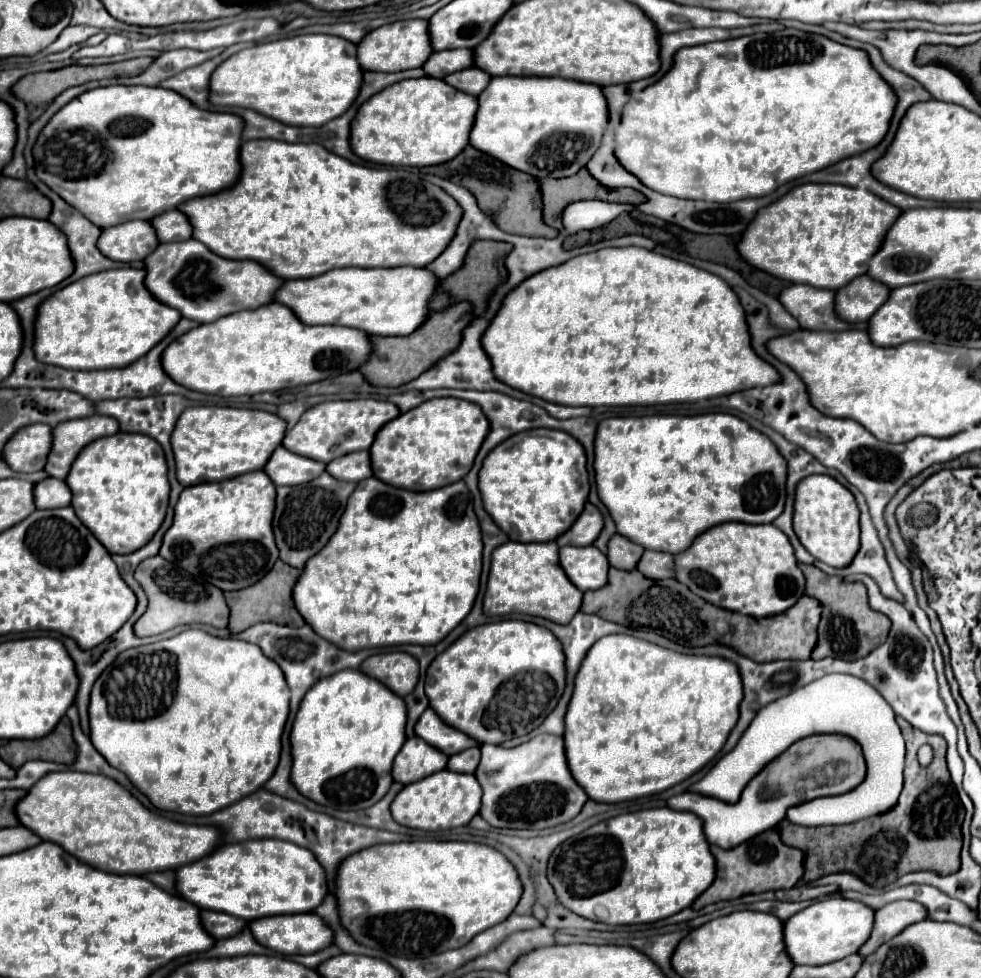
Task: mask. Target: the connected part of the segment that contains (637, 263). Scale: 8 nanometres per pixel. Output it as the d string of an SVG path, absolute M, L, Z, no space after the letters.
M626 246L626 248L604 248L598 252L590 252L584 256L576 256L570 262L560 266L542 270L542 274L534 274L526 278L516 290L512 290L492 324L488 326L482 346L488 352L496 378L510 384L516 390L538 396L548 402L564 404L564 406L654 406L654 404L684 404L684 402L700 402L706 398L734 394L738 390L750 390L750 386L770 386L770 382L778 382L778 372L768 362L762 362L754 350L750 350L750 330L746 324L746 312L736 296L736 292L728 286L720 276L696 268L688 262L680 262L646 248Z

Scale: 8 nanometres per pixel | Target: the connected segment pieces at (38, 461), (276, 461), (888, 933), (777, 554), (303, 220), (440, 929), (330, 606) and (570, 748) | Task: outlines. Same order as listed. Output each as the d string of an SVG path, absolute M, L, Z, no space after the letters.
M32 424L26 430L18 430L14 438L10 438L10 446L6 446L4 460L14 472L38 472L46 464L46 456L50 450L50 426Z
M278 446L266 462L264 472L270 476L274 486L298 486L318 478L318 474L322 474L324 468L326 464L322 462L298 456L286 450L284 446Z
M898 900L890 902L874 914L874 930L868 942L860 948L860 954L868 956L884 942L898 936L906 926L916 924L918 920L926 920L926 906L914 900Z
M740 522L718 524L718 526L702 532L702 536L698 536L688 550L676 554L674 566L676 566L674 578L678 582L682 582L684 586L688 586L694 594L704 598L706 602L726 608L726 610L742 612L742 614L748 614L754 618L780 614L780 612L788 610L790 606L794 606L800 596L804 596L804 576L802 576L800 568L796 566L794 550L792 550L786 534L772 524L760 524L760 526L744 524L744 522L742 524Z
M248 140L246 144L242 144L240 162L242 162L242 174L240 174L240 180L236 182L236 186L232 186L230 190L212 194L212 196L194 198L192 202L184 202L180 206L180 210L184 210L188 214L190 224L194 226L194 238L198 238L198 242L208 246L210 250L214 250L214 254L230 258L230 260L256 260L262 266L266 266L270 272L274 272L286 280L314 278L332 268L348 268L348 266L356 266L356 268L418 266L418 268L424 268L430 262L434 262L434 258L438 258L438 254L442 254L442 250L446 250L446 246L450 244L450 238L454 236L454 230L458 228L458 222L462 220L462 208L440 186L420 180L416 174L412 174L408 170L368 168L368 166L352 164L350 160L346 160L338 154L330 154L320 144L290 144L290 142L282 142L282 140Z
M400 842L360 850L340 864L336 878L340 920L352 938L364 946L406 958L426 958L462 948L474 934L504 922L522 898L518 870L496 848L476 842Z
M366 478L358 482L354 494L350 494L350 502L342 514L342 522L338 522L338 530L334 532L330 542L314 558L310 558L310 562L306 562L292 590L292 600L300 616L306 620L306 624L310 624L316 634L322 634L322 638L326 638L328 642L334 642L334 646L342 650L358 652L364 648L382 648L382 646L400 646L400 644L428 646L444 640L448 632L468 616L478 594L480 572L482 572L482 536L480 536L478 518L472 508L472 496L462 480L436 490L428 490L428 492L412 492L412 490L384 484L378 478Z
M610 634L606 638L600 638L582 660L580 672L574 682L574 694L566 712L566 732L564 732L564 744L566 744L566 758L570 772L574 780L584 788L584 792L596 800L596 802L624 802L634 800L642 796L660 794L698 770L702 770L708 762L716 758L716 754L726 744L732 728L738 722L738 702L742 702L742 680L738 678L738 670L734 670L732 662L726 658L714 658L714 656L694 656L694 654L678 654L674 650L666 650L662 646L654 646L652 642L642 642L640 638L630 638L628 634Z

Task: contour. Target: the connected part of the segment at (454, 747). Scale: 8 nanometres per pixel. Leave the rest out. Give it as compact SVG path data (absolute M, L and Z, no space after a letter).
M428 708L420 716L416 724L416 734L424 738L430 746L442 750L448 756L458 754L470 746L480 746L480 742L476 742L474 738L470 738L468 734L462 734L462 730L450 728L432 708Z

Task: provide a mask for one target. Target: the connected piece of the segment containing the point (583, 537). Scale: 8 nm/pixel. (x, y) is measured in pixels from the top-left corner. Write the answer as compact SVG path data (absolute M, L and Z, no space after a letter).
M586 502L584 506L584 512L576 518L576 522L570 526L570 530L566 530L564 534L558 536L556 544L562 548L562 546L590 546L600 530L604 526L604 520L602 520L602 514L598 512L598 508L590 502Z

